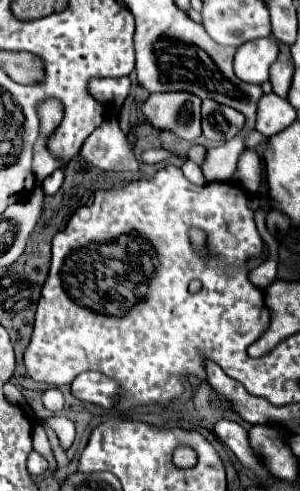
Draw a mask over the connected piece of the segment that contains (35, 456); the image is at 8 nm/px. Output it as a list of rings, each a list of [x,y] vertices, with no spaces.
[[[31,452],[29,454],[29,460],[27,460],[27,468],[29,468],[29,472],[31,474],[43,474],[43,472],[47,472],[47,460],[39,454],[39,452]]]

